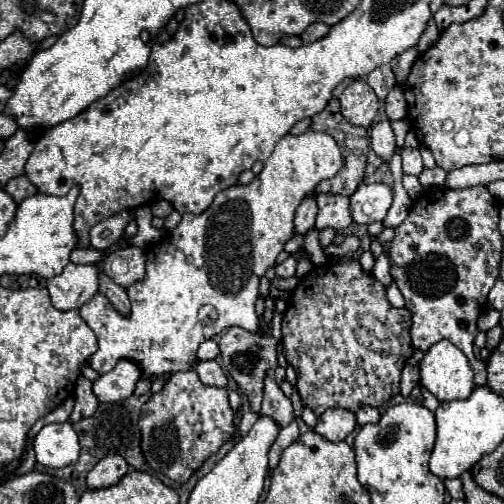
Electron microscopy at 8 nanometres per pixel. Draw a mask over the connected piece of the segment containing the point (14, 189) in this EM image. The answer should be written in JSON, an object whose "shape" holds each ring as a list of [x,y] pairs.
{"shape":[[[22,175],[22,177],[10,179],[10,181],[6,183],[6,191],[16,199],[16,203],[20,203],[22,199],[34,195],[34,193],[36,193],[36,187],[30,183],[30,179],[28,179],[26,175]]]}

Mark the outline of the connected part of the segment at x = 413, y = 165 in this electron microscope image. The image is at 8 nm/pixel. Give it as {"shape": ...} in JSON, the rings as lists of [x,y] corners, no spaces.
{"shape":[[[406,147],[402,149],[402,169],[404,169],[404,173],[420,175],[420,171],[424,169],[420,149],[406,149]]]}

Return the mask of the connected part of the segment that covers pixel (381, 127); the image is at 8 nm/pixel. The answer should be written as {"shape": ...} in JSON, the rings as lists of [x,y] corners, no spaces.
{"shape":[[[380,121],[370,129],[370,145],[374,149],[374,153],[382,159],[388,161],[394,151],[396,151],[396,143],[394,143],[394,133],[390,127],[390,121]]]}

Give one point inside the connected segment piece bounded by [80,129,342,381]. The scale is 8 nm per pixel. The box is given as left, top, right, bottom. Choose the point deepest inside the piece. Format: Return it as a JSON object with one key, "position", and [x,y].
{"position":[242,232]}

